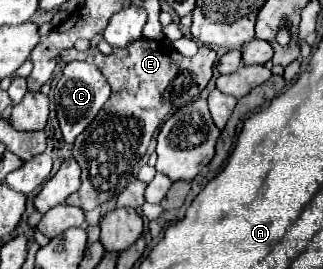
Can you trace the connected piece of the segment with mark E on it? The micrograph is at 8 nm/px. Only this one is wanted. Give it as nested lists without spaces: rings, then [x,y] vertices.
[[[142,37],[126,49],[114,49],[110,55],[102,55],[98,49],[68,49],[60,53],[60,59],[64,63],[78,59],[96,65],[112,87],[110,101],[106,101],[102,113],[94,117],[72,145],[72,157],[82,169],[82,185],[66,203],[76,205],[82,211],[92,211],[112,197],[118,197],[118,193],[136,179],[158,125],[182,105],[198,99],[212,79],[216,53],[202,45],[194,57],[182,57],[168,41],[150,41]]]

